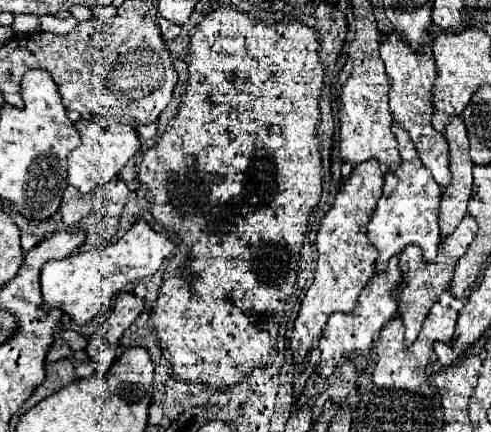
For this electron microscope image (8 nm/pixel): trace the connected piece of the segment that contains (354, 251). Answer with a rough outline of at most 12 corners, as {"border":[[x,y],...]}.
{"border":[[378,162],[358,164],[318,230],[318,266],[294,338],[352,312],[376,252],[366,226]]}

